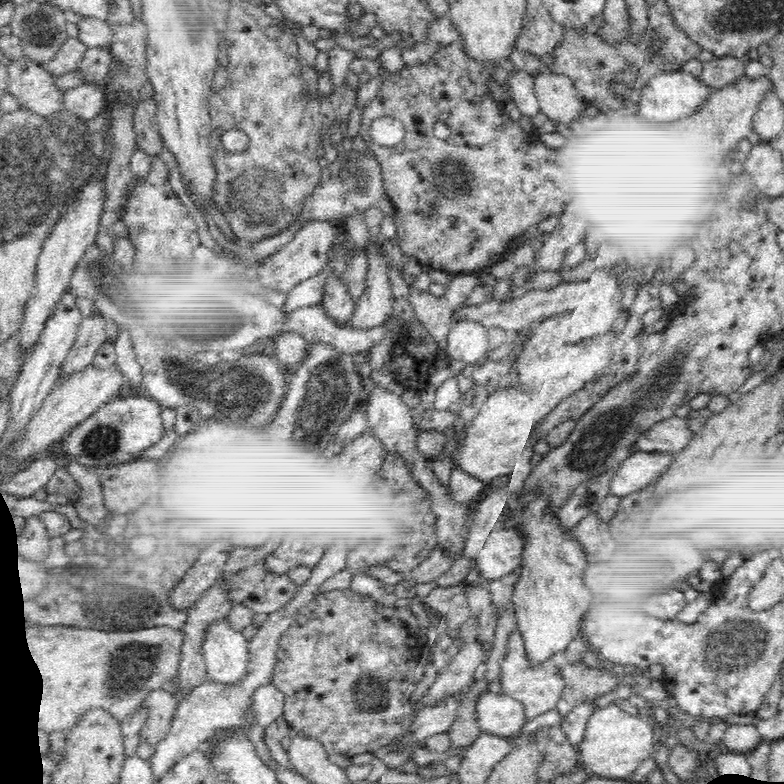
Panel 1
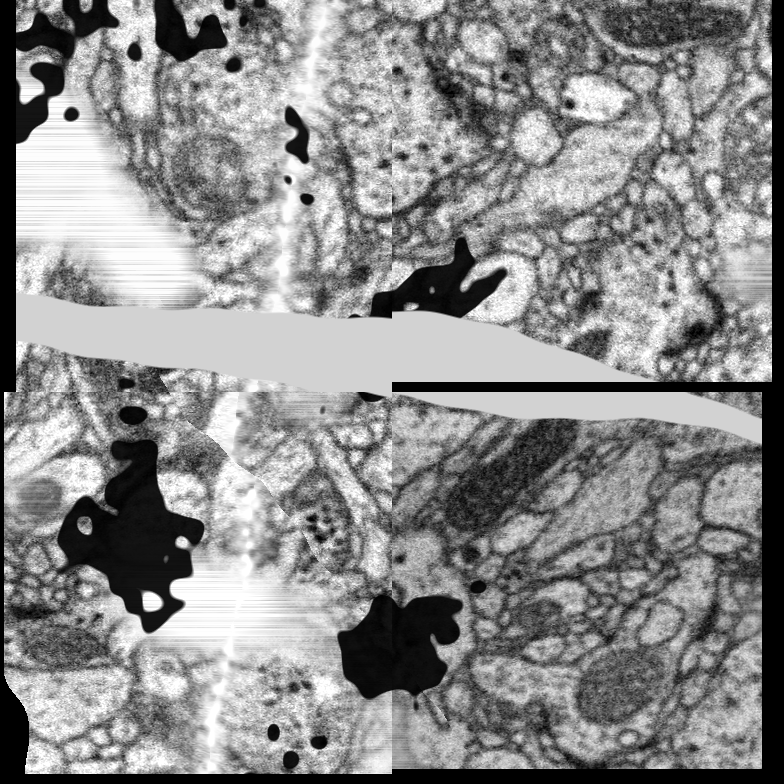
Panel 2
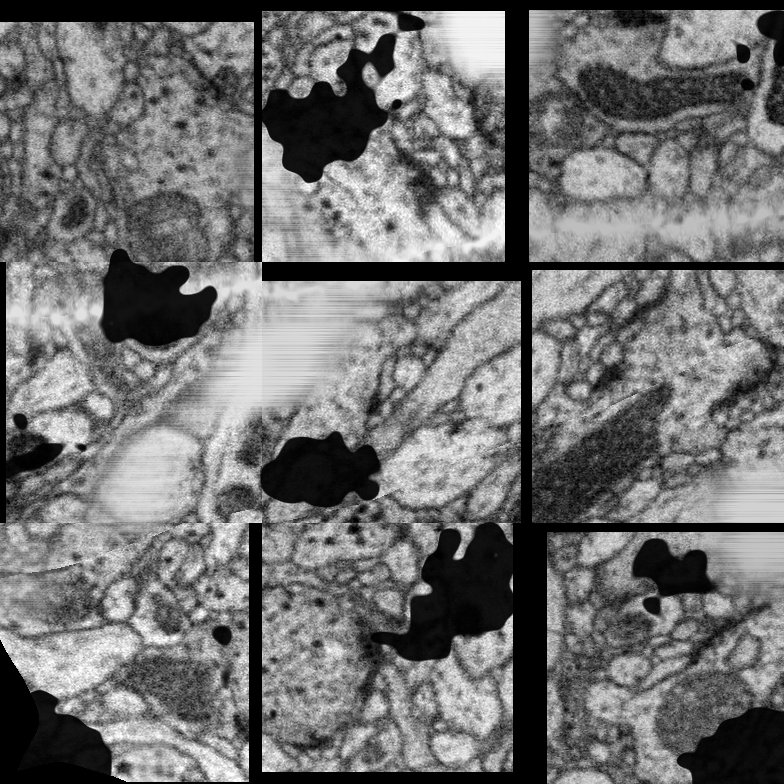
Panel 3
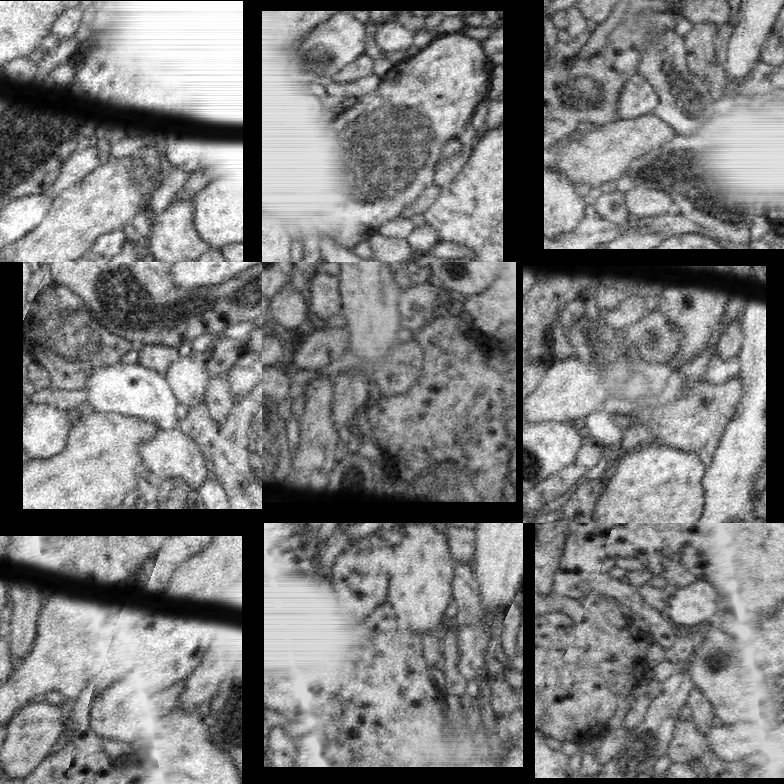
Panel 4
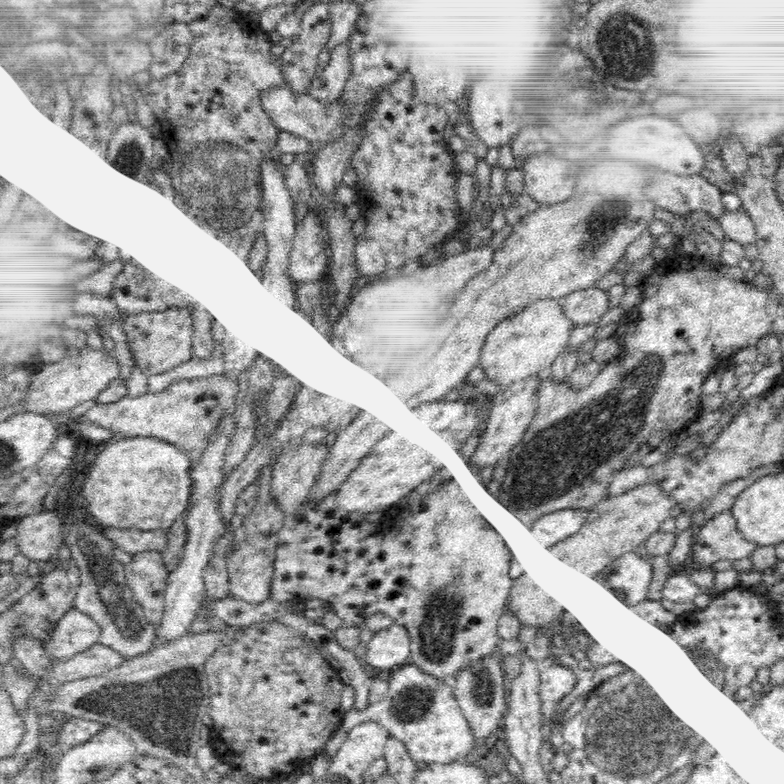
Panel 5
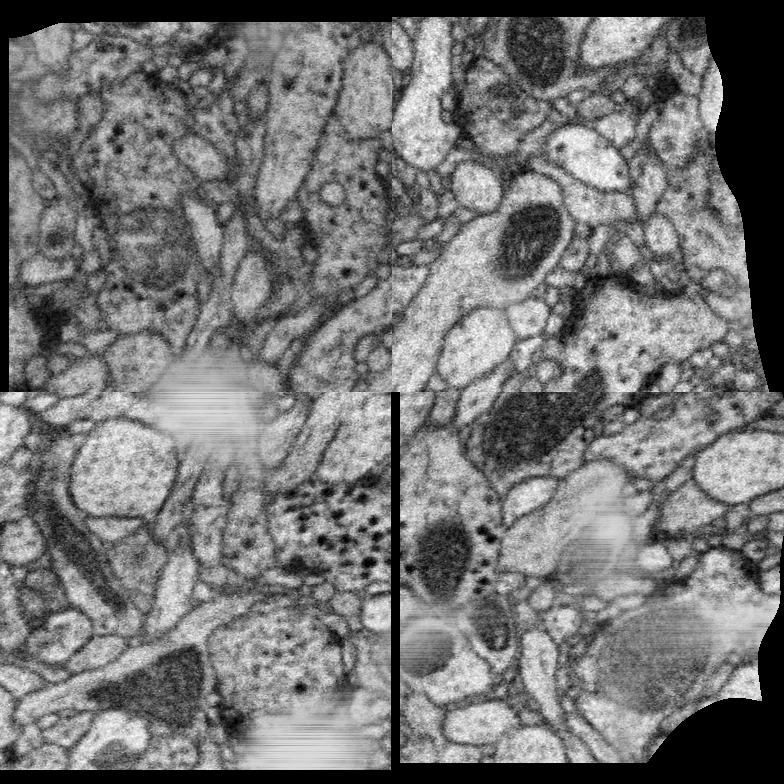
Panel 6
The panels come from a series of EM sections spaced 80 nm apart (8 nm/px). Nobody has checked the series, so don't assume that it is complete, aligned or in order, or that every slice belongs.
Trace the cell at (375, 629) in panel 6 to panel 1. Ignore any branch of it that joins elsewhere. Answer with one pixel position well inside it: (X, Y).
(502, 552)

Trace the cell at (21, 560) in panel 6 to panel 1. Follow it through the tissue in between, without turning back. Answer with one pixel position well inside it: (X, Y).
(127, 486)

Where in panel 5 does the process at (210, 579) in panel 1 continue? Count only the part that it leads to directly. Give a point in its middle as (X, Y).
(76, 633)

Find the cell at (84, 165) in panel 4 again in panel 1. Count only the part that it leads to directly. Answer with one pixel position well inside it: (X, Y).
(672, 436)

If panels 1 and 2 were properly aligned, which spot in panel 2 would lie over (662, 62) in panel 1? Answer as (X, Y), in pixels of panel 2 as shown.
(578, 63)

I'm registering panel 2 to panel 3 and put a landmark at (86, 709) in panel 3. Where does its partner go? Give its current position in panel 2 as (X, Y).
(84, 744)

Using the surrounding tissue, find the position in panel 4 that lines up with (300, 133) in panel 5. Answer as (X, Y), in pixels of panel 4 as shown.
(280, 709)

